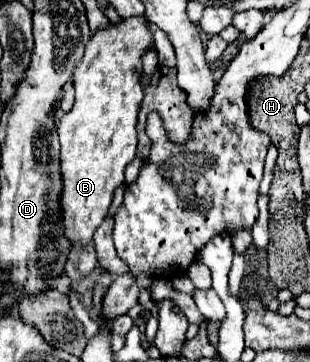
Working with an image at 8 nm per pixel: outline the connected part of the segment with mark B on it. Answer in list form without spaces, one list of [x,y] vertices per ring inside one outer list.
[[[127,18],[121,24],[113,24],[107,30],[99,30],[91,36],[85,46],[85,56],[75,68],[75,104],[73,108],[57,120],[57,134],[61,140],[61,224],[63,234],[71,244],[89,246],[95,228],[105,220],[113,192],[123,184],[123,170],[135,158],[137,148],[137,112],[143,100],[143,90],[139,86],[141,72],[141,54],[153,46],[153,38],[145,26],[145,18]]]

